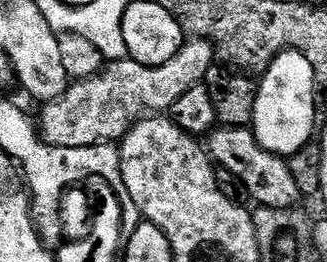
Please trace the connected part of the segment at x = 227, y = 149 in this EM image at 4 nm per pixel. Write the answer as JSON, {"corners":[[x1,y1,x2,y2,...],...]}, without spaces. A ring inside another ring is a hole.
{"corners":[[218,126,209,133,209,140,208,155,211,161,219,168,232,170,232,174,236,174,236,178,248,186,248,194,255,205,264,208,293,208,299,203,300,193,292,179,289,163,283,157,262,149,249,127]]}

